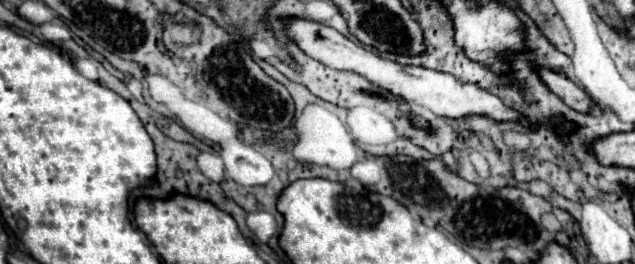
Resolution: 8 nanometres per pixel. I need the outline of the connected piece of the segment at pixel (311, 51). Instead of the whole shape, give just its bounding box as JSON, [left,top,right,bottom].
[286,20,522,120]

